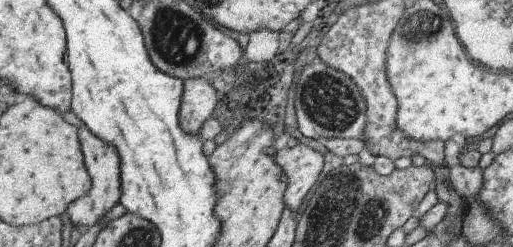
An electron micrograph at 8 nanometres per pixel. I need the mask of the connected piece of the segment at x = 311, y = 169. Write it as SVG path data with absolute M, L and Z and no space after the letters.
M298 144L279 151L274 157L274 162L277 162L287 178L283 198L285 208L293 213L297 212L310 188L320 178L324 157L311 147Z

